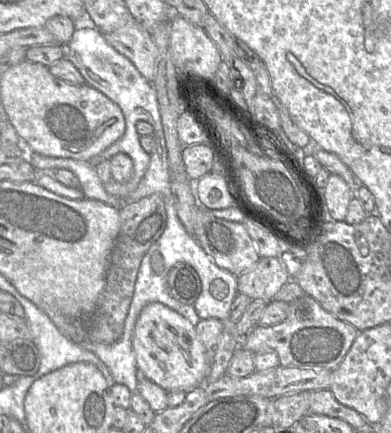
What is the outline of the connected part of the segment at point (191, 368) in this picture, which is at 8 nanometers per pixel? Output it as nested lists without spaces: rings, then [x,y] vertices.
[[[151,302],[141,310],[133,330],[132,346],[137,368],[167,392],[188,392],[205,383],[205,346],[197,336],[195,327],[166,305]]]

